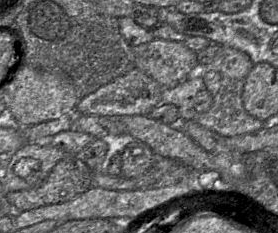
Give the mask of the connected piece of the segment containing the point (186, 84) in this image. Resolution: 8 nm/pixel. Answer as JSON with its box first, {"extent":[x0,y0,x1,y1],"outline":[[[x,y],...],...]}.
{"extent":[162,77,206,120],"outline":[[[203,77],[186,79],[173,88],[164,88],[162,103],[176,105],[182,114],[182,120],[193,119],[196,111],[193,109],[195,95],[206,89]]]}

